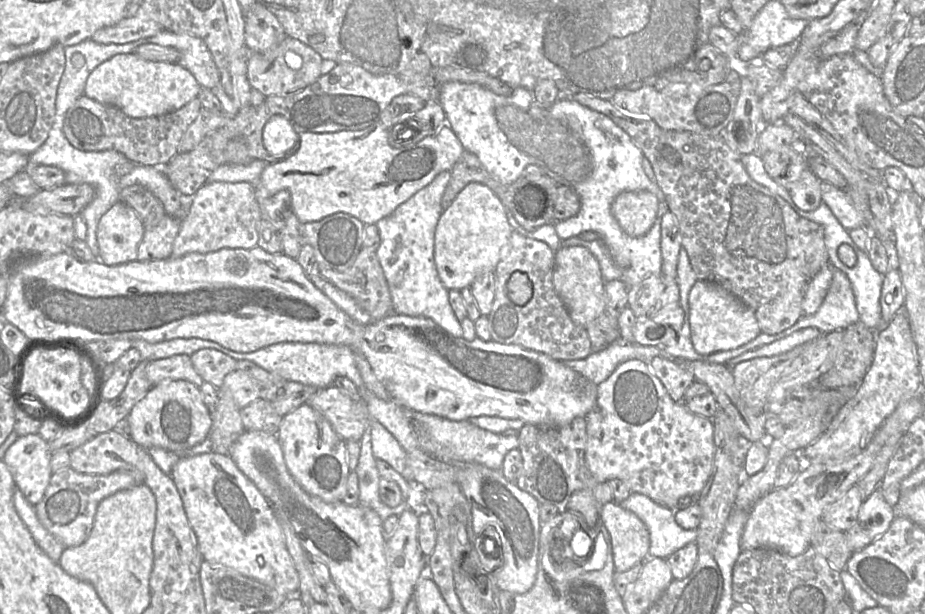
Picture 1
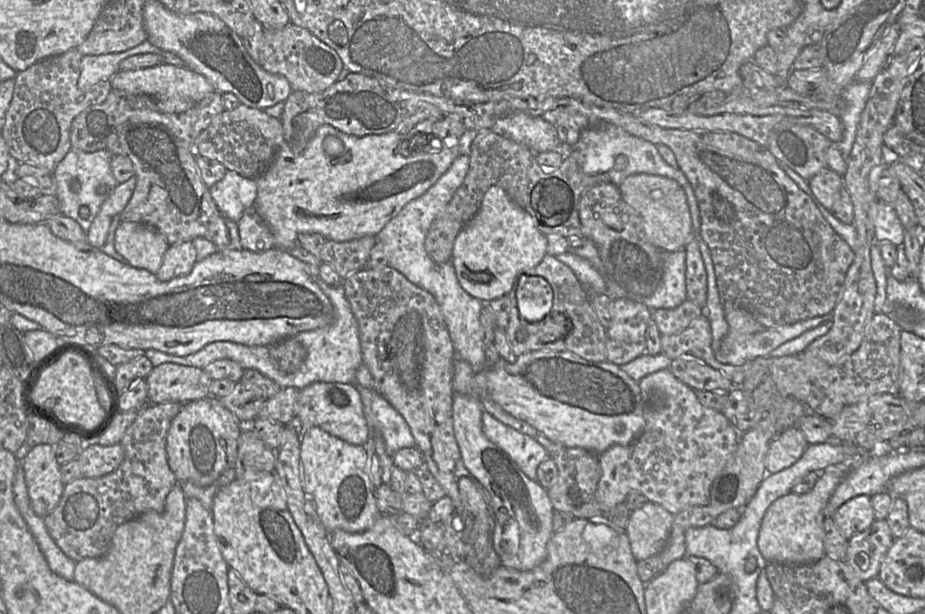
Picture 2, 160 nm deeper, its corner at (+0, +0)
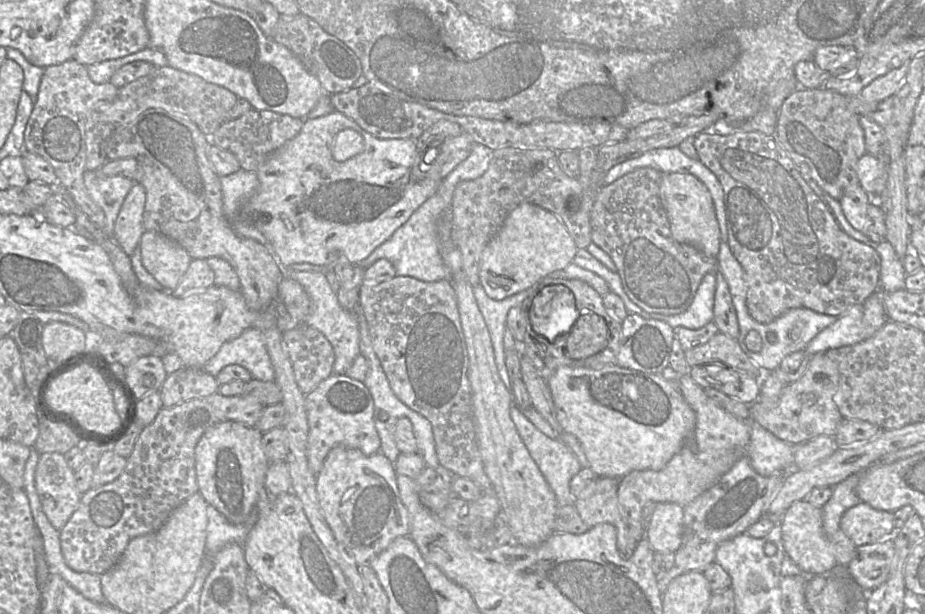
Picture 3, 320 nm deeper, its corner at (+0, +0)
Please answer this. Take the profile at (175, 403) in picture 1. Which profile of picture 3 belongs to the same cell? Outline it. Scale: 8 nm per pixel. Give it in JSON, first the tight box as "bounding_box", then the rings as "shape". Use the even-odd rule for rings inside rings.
{"bounding_box":[195,421,270,524],"shape":[[[225,421],[208,428],[195,448],[198,493],[234,524],[256,520],[256,503],[263,487],[270,460],[267,458],[262,432],[236,421]]]}

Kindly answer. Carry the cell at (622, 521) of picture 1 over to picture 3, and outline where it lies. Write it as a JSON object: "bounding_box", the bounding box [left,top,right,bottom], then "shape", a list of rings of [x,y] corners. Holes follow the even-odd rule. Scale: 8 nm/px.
{"bounding_box":[645,502,684,553],"shape":[[[670,502],[657,503],[645,529],[645,538],[655,553],[675,553],[683,535],[684,507]]]}

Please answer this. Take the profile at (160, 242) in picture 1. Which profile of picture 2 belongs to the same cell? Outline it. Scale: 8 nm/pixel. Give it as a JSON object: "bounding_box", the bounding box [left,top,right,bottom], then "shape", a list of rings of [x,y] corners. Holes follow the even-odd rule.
{"bounding_box":[156,242,198,281],"shape":[[[192,242],[170,245],[164,254],[160,269],[156,277],[160,281],[188,275],[198,261],[197,252]]]}

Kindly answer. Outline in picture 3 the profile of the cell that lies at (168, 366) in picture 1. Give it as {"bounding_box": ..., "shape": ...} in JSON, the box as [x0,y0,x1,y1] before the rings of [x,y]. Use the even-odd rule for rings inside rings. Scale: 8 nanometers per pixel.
{"bounding_box":[159,366,219,407],"shape":[[[184,366],[168,374],[159,393],[163,407],[172,407],[181,402],[209,396],[218,392],[219,382],[202,368]]]}

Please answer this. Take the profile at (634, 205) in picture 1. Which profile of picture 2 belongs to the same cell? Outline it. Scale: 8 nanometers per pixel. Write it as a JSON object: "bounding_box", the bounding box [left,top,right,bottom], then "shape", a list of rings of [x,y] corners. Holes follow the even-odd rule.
{"bounding_box":[618,174,693,250],"shape":[[[635,174],[618,185],[622,199],[640,215],[645,239],[659,250],[684,250],[693,237],[692,218],[683,188],[673,179]]]}

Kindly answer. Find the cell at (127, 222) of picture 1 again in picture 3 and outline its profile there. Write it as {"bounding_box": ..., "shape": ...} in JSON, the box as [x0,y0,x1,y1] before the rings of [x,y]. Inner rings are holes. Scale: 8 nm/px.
{"bounding_box":[138,231,192,291],"shape":[[[145,231],[138,250],[143,267],[168,291],[177,288],[192,261],[182,246],[156,232]]]}

